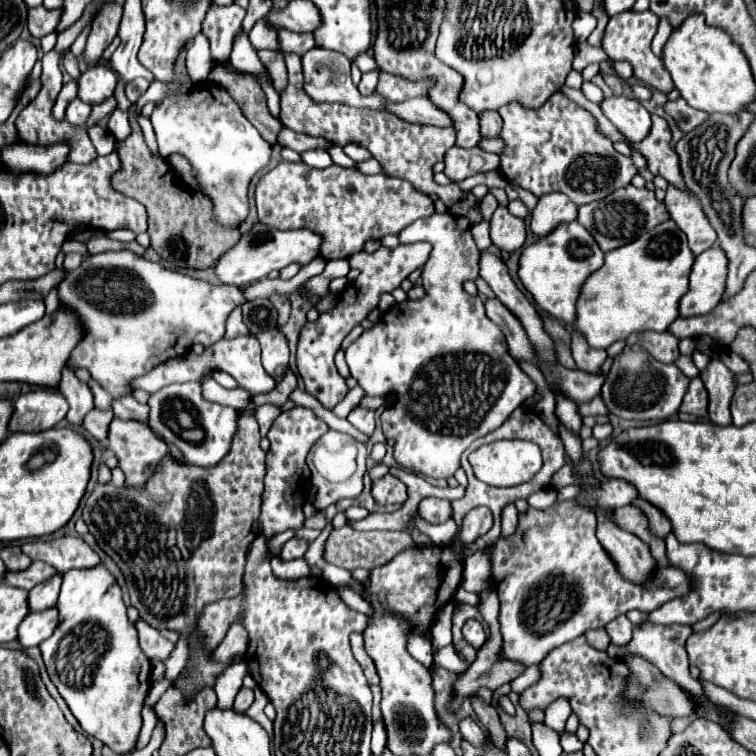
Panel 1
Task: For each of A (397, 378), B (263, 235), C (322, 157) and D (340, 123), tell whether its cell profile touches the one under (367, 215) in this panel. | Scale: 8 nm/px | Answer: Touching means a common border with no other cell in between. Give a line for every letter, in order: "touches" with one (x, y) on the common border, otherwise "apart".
A: touches (416, 220)
B: touches (295, 229)
C: touches (314, 166)
D: touches (409, 182)

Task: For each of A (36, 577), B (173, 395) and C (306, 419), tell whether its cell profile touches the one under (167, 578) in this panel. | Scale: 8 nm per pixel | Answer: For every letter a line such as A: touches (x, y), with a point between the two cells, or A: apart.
A: apart
B: touches (225, 455)
C: touches (262, 492)

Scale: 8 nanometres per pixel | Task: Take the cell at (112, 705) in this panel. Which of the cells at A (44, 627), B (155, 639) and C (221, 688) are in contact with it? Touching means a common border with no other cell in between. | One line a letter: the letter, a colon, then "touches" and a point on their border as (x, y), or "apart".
A: touches (55, 627)
B: touches (139, 643)
C: apart

